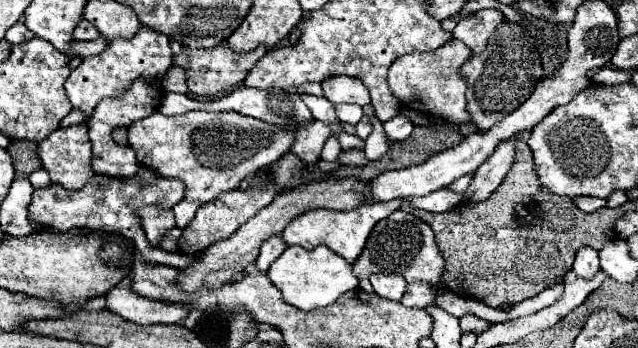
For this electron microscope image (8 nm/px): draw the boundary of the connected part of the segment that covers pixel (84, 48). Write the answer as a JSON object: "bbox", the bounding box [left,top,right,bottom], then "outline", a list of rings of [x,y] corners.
{"bbox":[71,37,109,57],"outline":[[[103,37],[95,39],[95,41],[87,41],[87,43],[83,43],[83,41],[73,41],[73,43],[71,43],[71,47],[75,49],[75,53],[77,53],[77,55],[81,55],[81,57],[99,55],[99,53],[103,53],[103,51],[105,51],[105,47],[107,47],[107,45],[109,45],[109,41],[107,41],[107,39],[103,39]]]}

